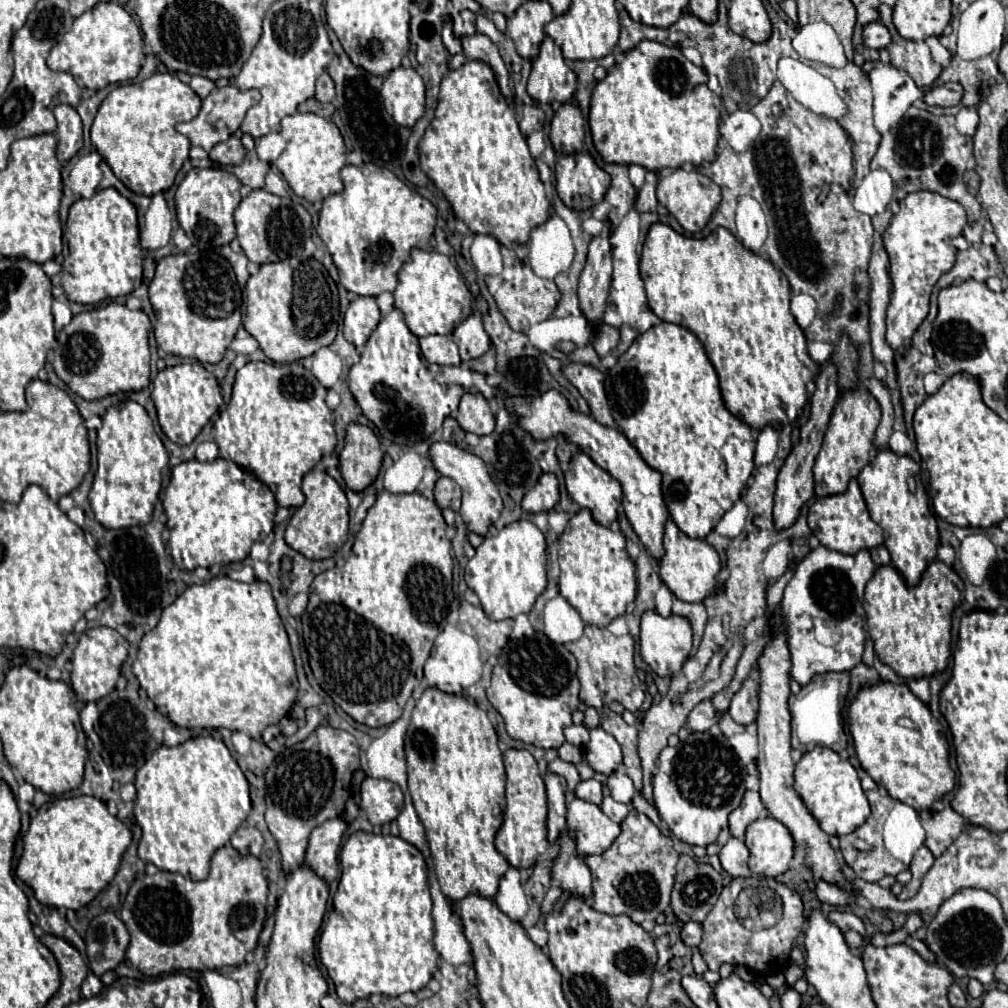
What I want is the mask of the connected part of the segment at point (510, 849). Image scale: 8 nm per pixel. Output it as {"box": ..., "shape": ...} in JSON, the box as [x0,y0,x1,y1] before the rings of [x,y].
{"box":[495,749,547,867],"shape":[[[507,749],[503,753],[507,771],[507,807],[503,825],[497,833],[495,847],[513,867],[533,867],[537,857],[547,849],[547,795],[537,761],[527,749]]]}

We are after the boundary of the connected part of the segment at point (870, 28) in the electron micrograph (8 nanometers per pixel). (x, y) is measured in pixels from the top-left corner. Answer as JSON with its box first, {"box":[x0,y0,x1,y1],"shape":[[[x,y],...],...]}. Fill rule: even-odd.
{"box":[863,21,891,49],"shape":[[[873,21],[863,29],[863,43],[871,49],[883,49],[891,43],[891,35],[881,21]]]}

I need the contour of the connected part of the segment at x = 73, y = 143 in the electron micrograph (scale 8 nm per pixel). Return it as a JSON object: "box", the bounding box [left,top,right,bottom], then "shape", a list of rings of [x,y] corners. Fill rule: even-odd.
{"box":[55,105,83,163],"shape":[[[59,105],[55,107],[55,119],[57,119],[57,159],[61,163],[67,163],[81,147],[83,147],[83,131],[81,131],[81,117],[71,105]]]}

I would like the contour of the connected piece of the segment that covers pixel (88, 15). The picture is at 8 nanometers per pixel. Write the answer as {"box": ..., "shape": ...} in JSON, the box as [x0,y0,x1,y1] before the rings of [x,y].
{"box":[47,1,145,89],"shape":[[[99,1],[93,9],[85,11],[73,21],[63,41],[51,49],[47,65],[53,71],[71,73],[87,89],[103,89],[111,83],[135,79],[145,61],[143,35],[133,17],[117,1]]]}

